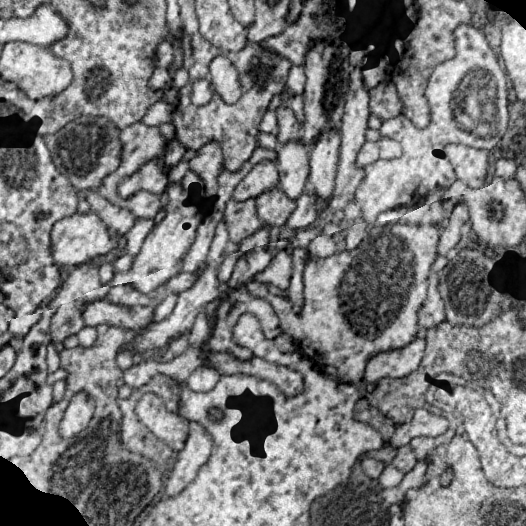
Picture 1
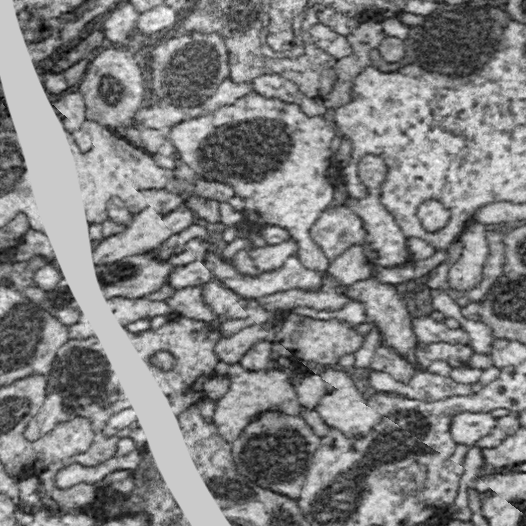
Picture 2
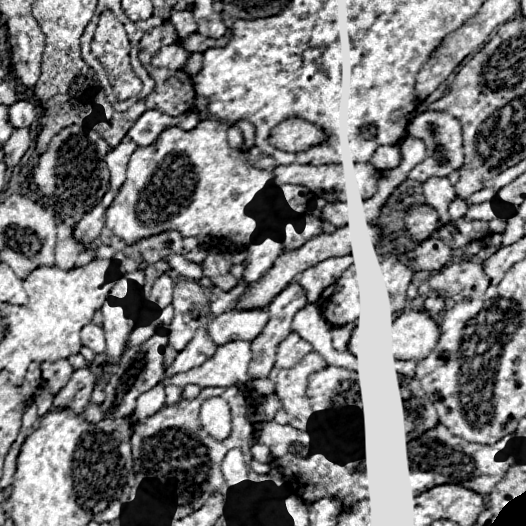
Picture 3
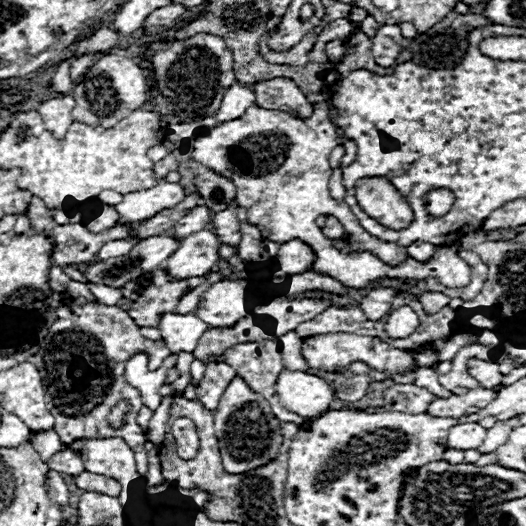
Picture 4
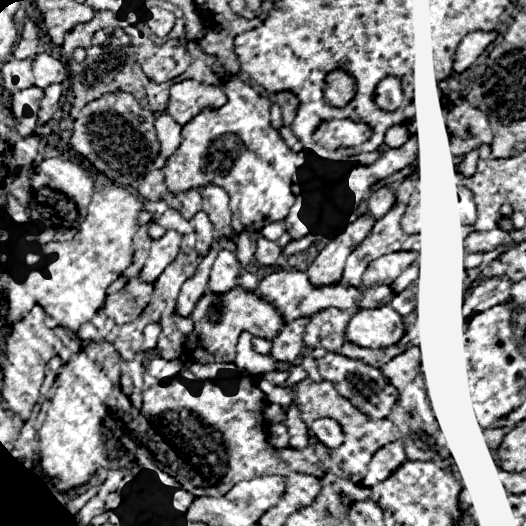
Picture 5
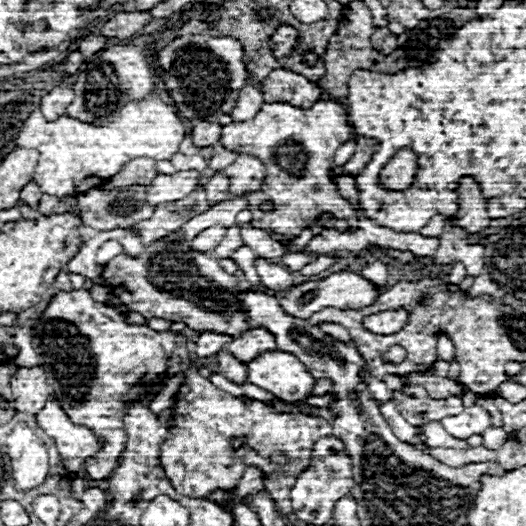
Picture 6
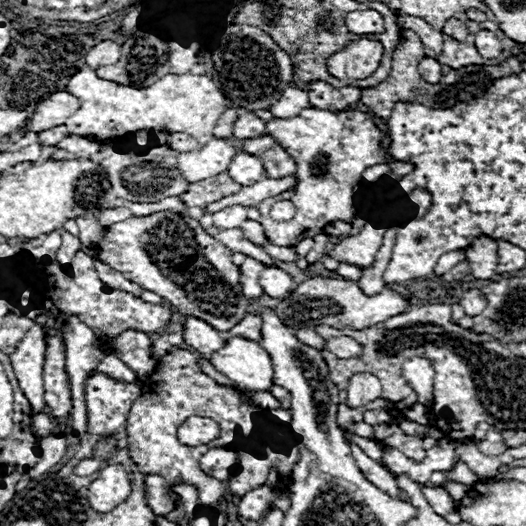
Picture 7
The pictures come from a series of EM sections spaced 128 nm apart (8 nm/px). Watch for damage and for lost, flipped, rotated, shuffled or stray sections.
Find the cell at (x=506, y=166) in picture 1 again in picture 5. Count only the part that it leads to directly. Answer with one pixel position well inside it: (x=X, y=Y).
(x=19, y=214)

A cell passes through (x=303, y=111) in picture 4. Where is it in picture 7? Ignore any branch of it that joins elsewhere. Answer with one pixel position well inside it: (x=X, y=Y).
(x=322, y=95)

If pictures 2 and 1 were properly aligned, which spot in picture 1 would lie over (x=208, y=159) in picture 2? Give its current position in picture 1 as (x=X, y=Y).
(x=385, y=257)

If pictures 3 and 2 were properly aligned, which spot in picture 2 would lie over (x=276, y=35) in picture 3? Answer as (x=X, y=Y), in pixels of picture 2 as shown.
(x=431, y=87)

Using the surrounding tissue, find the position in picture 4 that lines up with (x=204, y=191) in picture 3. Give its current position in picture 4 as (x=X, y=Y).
(x=278, y=181)

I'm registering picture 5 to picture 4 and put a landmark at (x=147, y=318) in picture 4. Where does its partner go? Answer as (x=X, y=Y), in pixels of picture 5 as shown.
(x=220, y=362)

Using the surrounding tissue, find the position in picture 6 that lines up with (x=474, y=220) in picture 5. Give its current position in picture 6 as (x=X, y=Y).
(x=404, y=342)

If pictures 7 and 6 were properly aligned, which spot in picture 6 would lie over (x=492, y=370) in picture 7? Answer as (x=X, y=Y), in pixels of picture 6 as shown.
(x=511, y=315)

